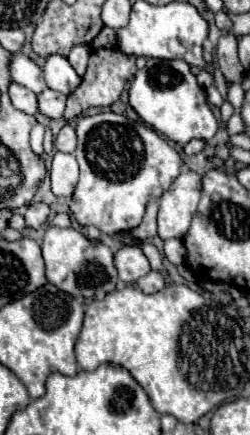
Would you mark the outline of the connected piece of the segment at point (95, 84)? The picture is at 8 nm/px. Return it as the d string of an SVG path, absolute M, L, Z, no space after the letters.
M95 49L91 53L89 59L89 67L87 73L81 81L81 85L67 97L67 107L63 117L69 121L77 115L81 115L81 111L89 109L89 107L107 107L111 103L115 103L119 99L119 95L125 89L125 83L135 75L137 67L135 67L135 57L129 57L117 49Z

